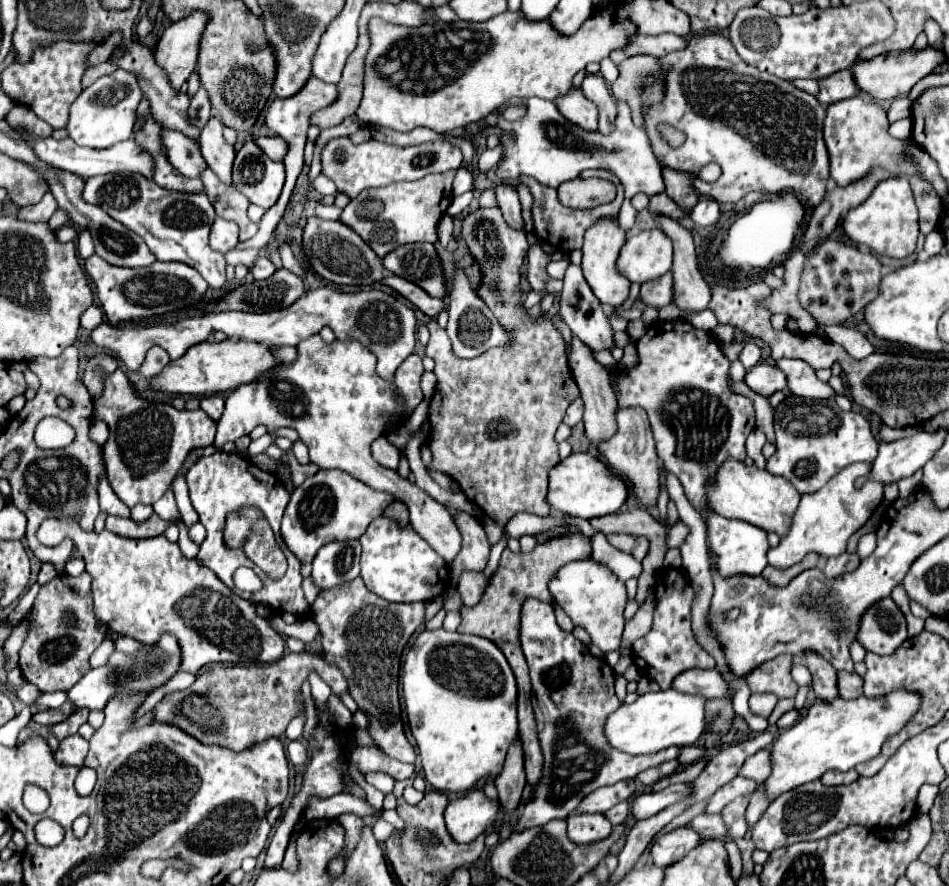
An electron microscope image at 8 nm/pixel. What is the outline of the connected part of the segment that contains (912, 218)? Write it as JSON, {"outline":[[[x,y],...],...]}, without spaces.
{"outline":[[[906,178],[882,180],[866,202],[852,208],[844,216],[842,228],[852,242],[866,246],[880,256],[888,258],[910,256],[916,250],[916,240],[918,240],[918,210],[914,204],[910,182]]]}

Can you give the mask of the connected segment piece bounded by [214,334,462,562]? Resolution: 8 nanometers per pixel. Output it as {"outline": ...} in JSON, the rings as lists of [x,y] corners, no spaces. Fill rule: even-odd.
{"outline":[[[310,336],[298,344],[298,360],[294,364],[282,364],[256,382],[238,386],[228,398],[218,422],[216,448],[222,448],[224,442],[234,442],[236,438],[250,434],[258,424],[268,426],[268,432],[274,434],[280,426],[290,426],[298,432],[300,440],[308,446],[312,462],[320,468],[340,468],[352,474],[356,480],[366,482],[368,486],[396,496],[410,510],[412,528],[446,560],[452,562],[462,546],[462,536],[456,530],[456,524],[448,510],[432,500],[418,484],[402,478],[396,470],[380,466],[370,454],[370,442],[384,434],[384,422],[380,414],[396,412],[392,400],[392,390],[396,388],[404,396],[408,412],[412,412],[422,402],[420,374],[422,358],[412,354],[396,370],[394,382],[384,382],[376,374],[376,356],[366,350],[360,342],[332,342],[324,344],[322,338]]]}

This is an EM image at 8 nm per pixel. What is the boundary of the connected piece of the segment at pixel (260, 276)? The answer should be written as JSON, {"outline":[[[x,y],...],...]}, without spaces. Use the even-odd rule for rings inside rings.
{"outline":[[[266,256],[258,258],[256,264],[252,266],[252,276],[254,276],[254,280],[266,280],[266,278],[270,278],[274,272],[276,272],[276,266],[274,266],[274,264],[270,262],[270,258],[266,258]]]}

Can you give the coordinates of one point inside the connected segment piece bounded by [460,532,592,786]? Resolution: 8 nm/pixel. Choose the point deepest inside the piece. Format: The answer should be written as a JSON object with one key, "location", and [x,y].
{"location":[497,616]}

